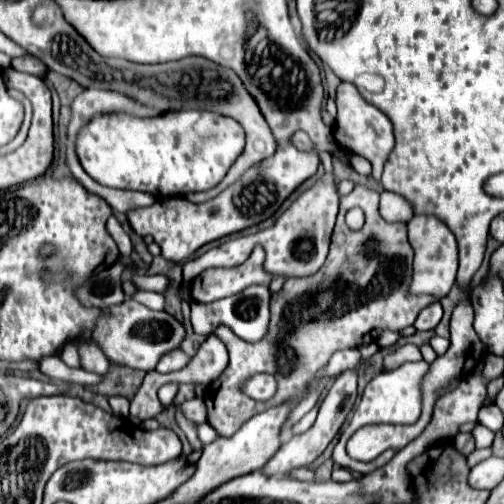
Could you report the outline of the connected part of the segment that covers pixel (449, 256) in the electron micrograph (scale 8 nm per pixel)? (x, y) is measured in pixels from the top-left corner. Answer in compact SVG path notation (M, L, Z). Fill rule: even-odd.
M414 215L408 223L408 241L414 249L414 279L412 279L412 293L426 293L436 297L438 301L446 297L456 283L456 269L458 269L458 245L452 231L430 215Z

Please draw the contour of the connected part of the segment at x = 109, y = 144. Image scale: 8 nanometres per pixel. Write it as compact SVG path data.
M170 111L140 119L132 115L98 115L78 135L76 151L86 173L102 185L148 191L156 199L212 189L244 149L242 127L210 111Z

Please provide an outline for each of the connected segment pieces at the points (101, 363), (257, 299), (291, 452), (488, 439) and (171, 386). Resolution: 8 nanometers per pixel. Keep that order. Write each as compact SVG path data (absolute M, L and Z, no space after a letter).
M90 339L80 341L80 359L82 359L82 369L86 369L86 371L104 375L110 369L110 363L104 357L104 353Z
M252 285L238 295L224 297L220 301L208 303L208 305L194 301L192 303L192 315L190 315L192 329L198 335L210 335L218 325L228 325L244 341L260 341L262 339L262 327L268 327L268 323L270 323L268 303L270 303L270 289L266 285Z
M344 371L338 379L334 379L328 395L324 397L322 405L320 405L320 411L318 411L318 417L314 421L314 425L304 431L302 435L294 435L290 437L286 443L280 445L280 449L276 451L276 455L264 465L262 473L266 475L278 475L278 477L286 477L290 475L292 469L298 469L298 467L310 467L314 463L314 459L318 455L322 455L322 451L328 447L328 443L336 437L336 433L340 431L342 423L346 421L348 413L352 411L354 403L356 403L356 397L358 397L358 391L356 391L356 371Z
M476 425L476 429L472 431L472 435L474 435L474 439L476 439L476 447L478 447L478 449L480 449L480 447L492 447L494 433L492 433L492 431L488 431L486 427Z
M166 383L166 385L162 385L158 389L158 399L160 399L160 403L162 403L164 409L168 409L172 405L172 401L176 397L176 391L178 391L178 385L176 383Z

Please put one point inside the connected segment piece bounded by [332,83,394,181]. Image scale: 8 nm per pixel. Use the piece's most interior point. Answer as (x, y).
(360, 128)

